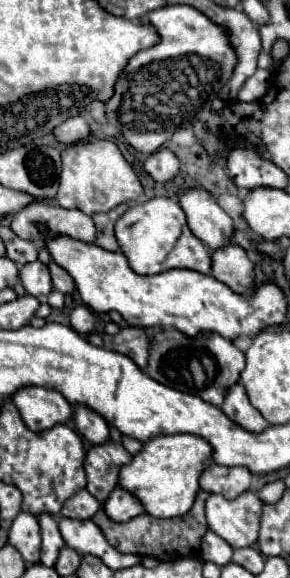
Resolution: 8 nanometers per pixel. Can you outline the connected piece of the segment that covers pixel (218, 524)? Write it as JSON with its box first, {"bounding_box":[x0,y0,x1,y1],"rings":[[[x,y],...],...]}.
{"bounding_box":[206,491,262,549],"rings":[[[246,491],[236,499],[210,495],[206,499],[208,527],[234,549],[252,547],[258,539],[262,507],[262,501],[252,491]]]}

